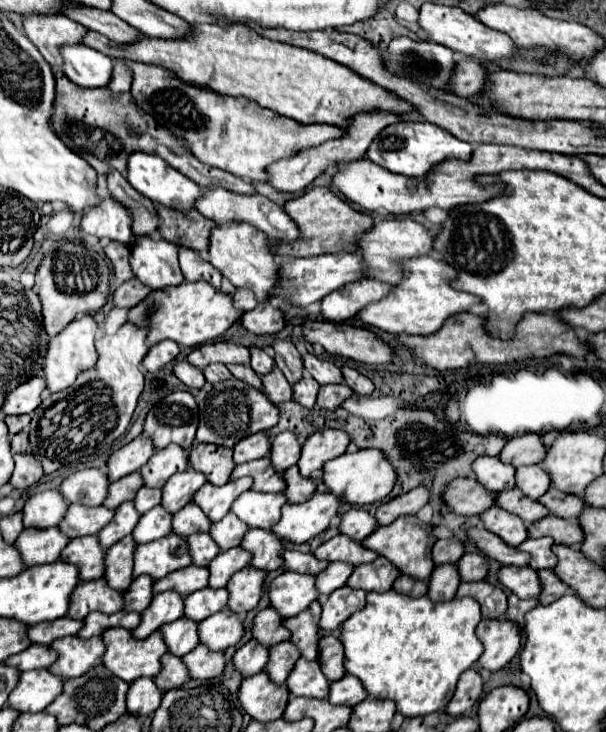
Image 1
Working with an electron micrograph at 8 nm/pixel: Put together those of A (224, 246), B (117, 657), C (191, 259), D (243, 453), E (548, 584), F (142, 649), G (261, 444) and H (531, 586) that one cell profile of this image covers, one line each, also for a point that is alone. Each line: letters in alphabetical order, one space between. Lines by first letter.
A
B F
C
D G
E
H

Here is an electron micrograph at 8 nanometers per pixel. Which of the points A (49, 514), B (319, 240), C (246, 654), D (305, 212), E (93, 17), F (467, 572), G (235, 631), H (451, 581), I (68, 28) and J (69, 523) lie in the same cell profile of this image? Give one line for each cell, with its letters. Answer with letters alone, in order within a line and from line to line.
A
B D
C
E
F
G
H
I
J

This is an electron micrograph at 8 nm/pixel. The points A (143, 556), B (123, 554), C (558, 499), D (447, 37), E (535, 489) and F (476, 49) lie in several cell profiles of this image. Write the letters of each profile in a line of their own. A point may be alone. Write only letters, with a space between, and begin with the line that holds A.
A
B
C
D F
E

